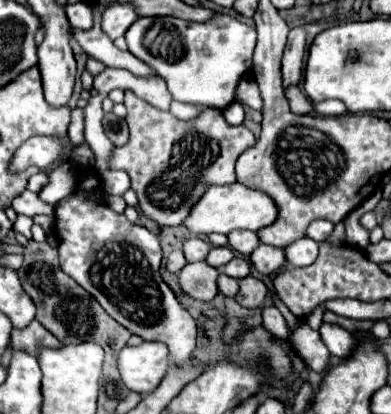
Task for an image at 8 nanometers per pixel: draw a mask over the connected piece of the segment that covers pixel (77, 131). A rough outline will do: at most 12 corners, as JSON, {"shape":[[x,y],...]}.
{"shape":[[72,110],[68,136],[72,146],[84,142],[84,114]]}

